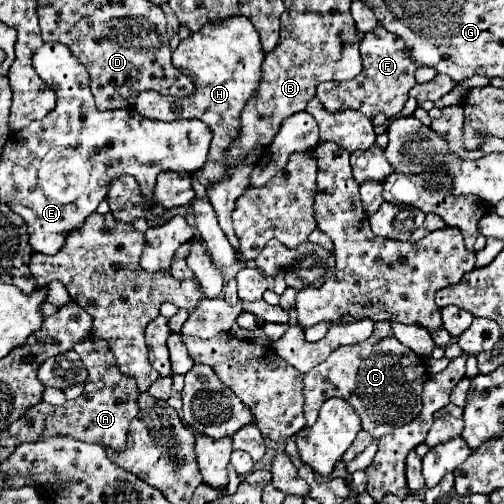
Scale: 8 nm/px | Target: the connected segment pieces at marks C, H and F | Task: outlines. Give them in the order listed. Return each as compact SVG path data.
M377 322L373 336L355 346L337 348L323 364L315 366L303 378L303 398L305 398L305 418L307 426L315 424L319 408L325 400L339 396L347 400L359 418L363 420L363 430L373 438L391 434L395 428L415 420L423 408L423 384L425 362L411 348L403 346L391 330L391 322Z
M231 16L213 24L207 24L199 32L191 32L187 38L181 40L181 44L173 50L173 66L181 68L185 74L191 76L197 90L195 96L187 98L173 98L173 96L161 96L159 92L147 90L141 92L135 100L135 110L151 120L179 120L179 118L197 118L205 122L211 132L211 150L209 158L203 170L193 174L193 188L197 192L197 198L207 196L207 184L211 180L223 180L227 176L227 166L223 162L223 152L239 136L239 116L245 108L247 100L255 92L261 80L261 64L263 64L263 48L259 42L259 34L253 28L253 24L245 16Z
M377 26L363 36L361 58L363 70L357 78L345 82L323 82L317 88L317 98L327 108L327 112L357 110L365 114L373 124L385 124L403 110L405 100L409 98L409 90L417 84L413 76L417 64L411 60L411 56L407 56L403 40L387 32L383 26Z

